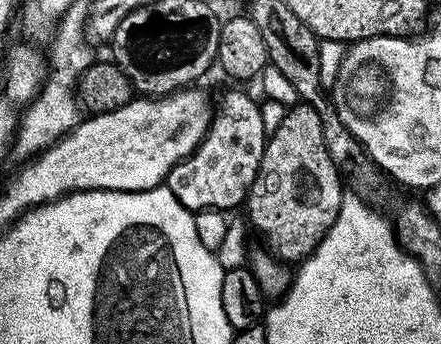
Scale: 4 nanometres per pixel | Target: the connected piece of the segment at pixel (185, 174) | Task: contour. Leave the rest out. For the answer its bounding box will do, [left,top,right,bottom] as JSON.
[164,88,267,212]

